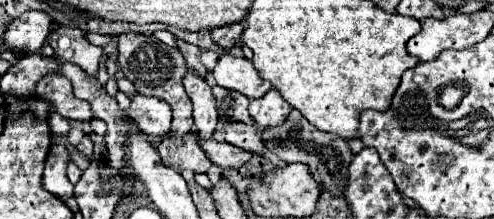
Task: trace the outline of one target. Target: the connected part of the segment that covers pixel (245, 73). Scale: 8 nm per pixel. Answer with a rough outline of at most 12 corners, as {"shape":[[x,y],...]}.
{"shape":[[222,54],[212,76],[248,98],[264,96],[262,80],[244,56]]}

